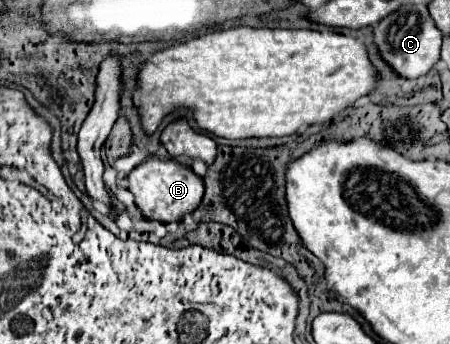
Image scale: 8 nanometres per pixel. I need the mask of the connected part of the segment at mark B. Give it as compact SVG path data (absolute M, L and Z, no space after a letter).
M148 157L128 175L128 191L134 195L136 207L142 211L142 215L148 221L172 223L172 221L182 221L184 215L196 211L204 195L204 183L188 167L184 169L174 161L160 161L156 157Z

